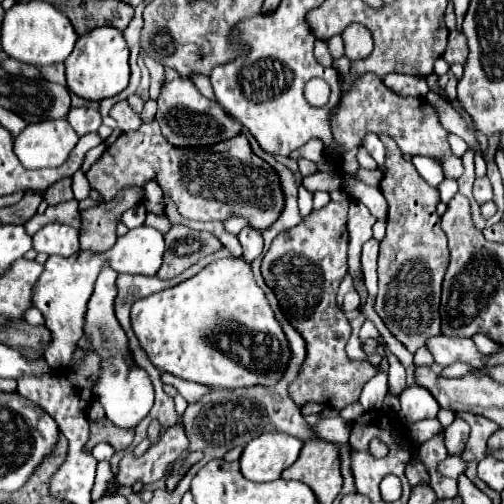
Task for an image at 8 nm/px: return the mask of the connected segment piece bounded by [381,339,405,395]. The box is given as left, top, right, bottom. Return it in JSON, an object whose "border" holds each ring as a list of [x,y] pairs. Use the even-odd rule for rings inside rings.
{"border":[[[381,339],[381,345],[385,349],[385,357],[389,361],[389,393],[399,395],[405,389],[405,367],[401,361],[387,349],[387,343]]]}

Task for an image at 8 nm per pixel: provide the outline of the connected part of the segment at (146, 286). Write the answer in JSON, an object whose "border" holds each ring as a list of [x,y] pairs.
{"border":[[[205,259],[202,264],[201,262],[198,262],[187,269],[185,275],[173,277],[173,279],[169,279],[169,281],[161,281],[159,277],[143,277],[143,275],[119,275],[119,277],[117,277],[119,295],[117,295],[117,299],[115,299],[115,315],[117,315],[121,327],[125,329],[127,337],[129,337],[129,345],[131,345],[131,349],[133,349],[135,361],[137,361],[143,369],[147,369],[149,355],[147,355],[145,351],[139,349],[141,343],[137,341],[137,337],[135,337],[135,333],[133,333],[133,329],[131,329],[129,313],[131,313],[133,301],[135,301],[135,299],[141,299],[141,297],[145,297],[145,295],[151,295],[151,293],[155,293],[155,291],[159,291],[159,289],[171,287],[171,285],[177,285],[177,283],[189,279],[203,269],[207,264],[205,262]]]}

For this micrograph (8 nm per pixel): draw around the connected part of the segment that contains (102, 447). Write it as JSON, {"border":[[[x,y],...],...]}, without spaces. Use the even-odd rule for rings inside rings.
{"border":[[[99,443],[93,447],[93,457],[97,461],[109,461],[115,455],[115,449],[109,443]]]}

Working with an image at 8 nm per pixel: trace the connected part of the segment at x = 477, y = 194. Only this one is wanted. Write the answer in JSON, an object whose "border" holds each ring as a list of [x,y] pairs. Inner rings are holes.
{"border":[[[487,177],[475,181],[475,185],[473,185],[473,197],[475,197],[475,201],[479,205],[483,205],[483,203],[487,203],[487,201],[493,199],[493,189],[491,189],[491,183],[489,183]]]}

